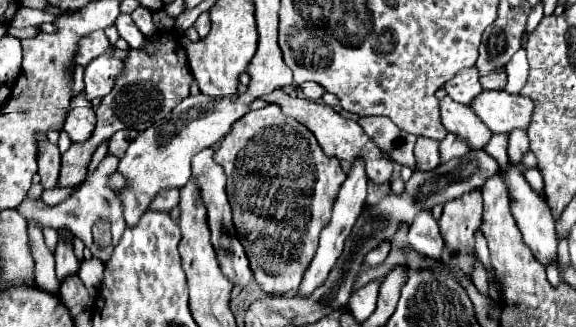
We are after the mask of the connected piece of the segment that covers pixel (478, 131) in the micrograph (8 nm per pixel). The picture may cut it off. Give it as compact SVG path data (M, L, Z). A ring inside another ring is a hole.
M447 95L439 101L439 107L441 107L441 123L445 125L445 129L467 139L473 149L481 149L491 139L493 133L481 123L481 119L473 113L471 107L455 103Z

